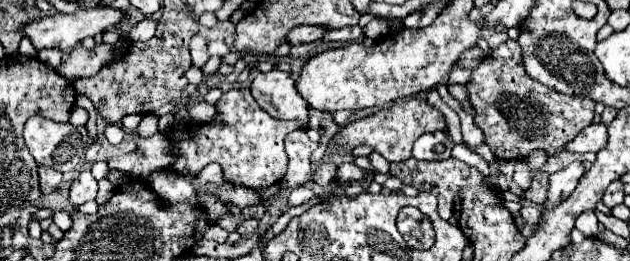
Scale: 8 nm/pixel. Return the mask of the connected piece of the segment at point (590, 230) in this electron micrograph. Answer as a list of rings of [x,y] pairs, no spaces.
[[[585,211],[577,217],[577,229],[585,235],[585,237],[595,237],[599,231],[597,231],[597,217],[595,217],[595,211]]]

